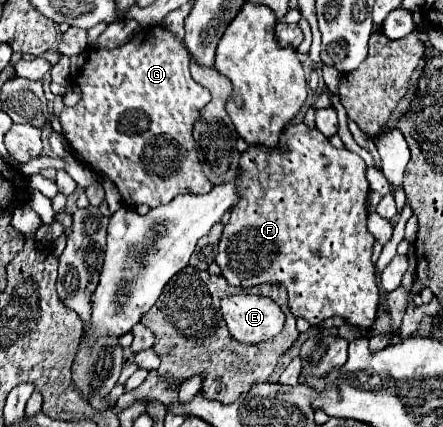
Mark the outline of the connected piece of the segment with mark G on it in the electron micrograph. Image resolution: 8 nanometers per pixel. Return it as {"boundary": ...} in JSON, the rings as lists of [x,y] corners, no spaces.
{"boundary":[[[151,26],[141,28],[135,36],[113,50],[87,48],[71,56],[71,80],[81,88],[81,100],[73,108],[65,108],[59,120],[71,150],[75,150],[81,162],[85,160],[95,172],[107,174],[127,206],[147,204],[149,208],[157,208],[171,202],[177,194],[203,194],[213,188],[203,174],[197,158],[197,142],[193,140],[193,124],[201,118],[201,108],[209,104],[211,92],[191,78],[191,56],[173,32]]]}

